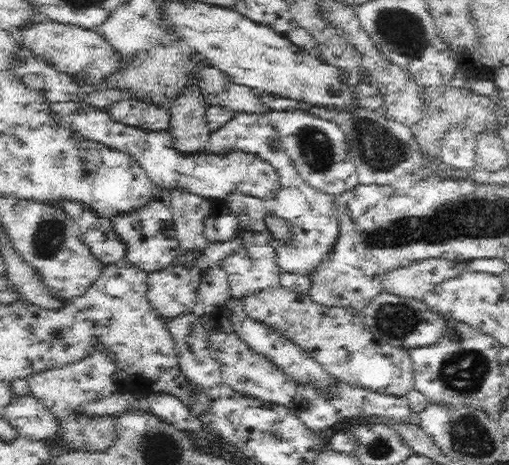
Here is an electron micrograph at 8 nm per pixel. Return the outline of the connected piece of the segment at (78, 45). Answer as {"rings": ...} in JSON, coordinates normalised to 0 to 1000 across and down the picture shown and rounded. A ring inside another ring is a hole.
{"rings":[[[51,47],[31,56],[43,77],[41,99],[110,148],[145,159],[157,172],[193,172],[232,151],[232,114],[189,65],[173,65],[151,52],[98,47]]]}

